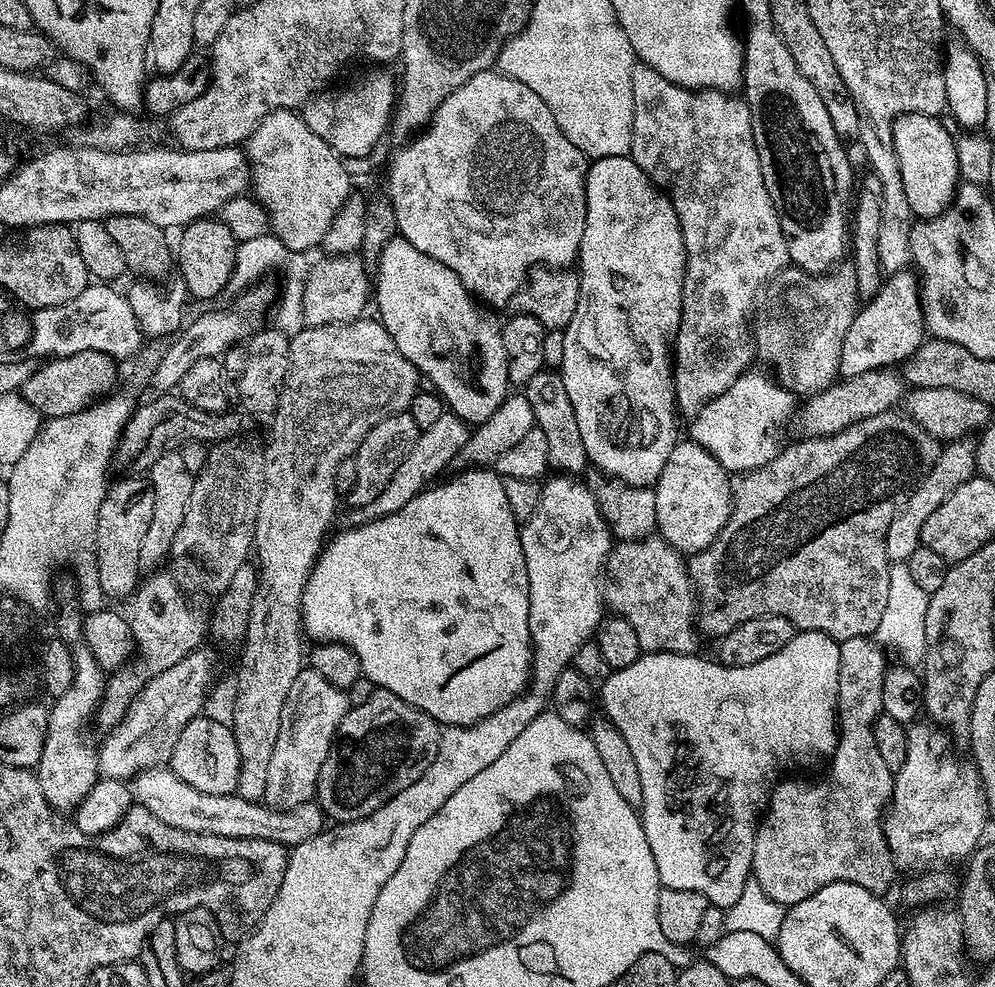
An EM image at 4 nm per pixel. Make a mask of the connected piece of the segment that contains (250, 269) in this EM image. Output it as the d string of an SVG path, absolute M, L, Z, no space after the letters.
M270 232L266 235L259 235L258 238L241 241L237 245L235 266L231 274L229 289L238 294L267 277L264 275L274 270L280 270L284 278L284 286L282 294L277 295L273 305L272 319L274 318L274 320L272 322L280 332L286 333L290 338L294 337L306 326L302 314L302 293L305 290L310 267L308 259L309 257L305 253L291 252L277 236L273 236Z

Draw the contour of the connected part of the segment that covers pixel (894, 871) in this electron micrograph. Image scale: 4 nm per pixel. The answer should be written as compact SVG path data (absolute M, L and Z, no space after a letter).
M867 636L839 641L839 646L840 669L836 703L838 735L836 750L830 757L832 769L829 770L828 777L817 784L803 784L800 780L777 783L771 789L766 811L759 821L754 838L754 882L762 886L766 895L774 898L774 902L785 906L802 902L822 890L822 886L834 882L850 882L871 892L884 894L891 886L892 879L898 876L898 869L892 860L882 827L882 817L892 799L894 772L886 766L886 762L882 762L882 754L878 754L878 745L874 742L874 722L884 711L882 682L886 671L886 652L875 639Z

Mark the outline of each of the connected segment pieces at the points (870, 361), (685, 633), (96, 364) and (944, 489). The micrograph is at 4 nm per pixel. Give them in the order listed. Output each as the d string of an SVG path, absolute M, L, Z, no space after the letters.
M912 270L891 273L881 283L879 292L867 301L868 304L859 309L850 322L850 330L846 330L846 342L842 342L842 358L840 359L840 376L849 378L873 372L879 368L892 368L903 365L920 348L926 339L924 315L920 305L920 281L917 273Z
M658 534L643 540L613 543L602 573L604 603L609 613L626 618L638 634L641 653L695 653L698 637L698 601L685 557Z
M98 351L78 352L68 357L52 358L41 363L22 389L23 398L43 417L74 415L109 395L115 388L115 359Z
M968 438L945 443L941 447L938 462L934 462L931 470L920 479L916 492L910 494L906 506L902 506L894 522L890 522L890 530L886 530L886 554L889 561L906 562L910 554L914 554L914 550L921 548L920 535L922 526L926 526L926 518L930 518L930 514L934 514L934 510L938 510L938 506L942 506L942 502L946 502L946 498L950 498L950 494L954 494L954 490L962 486L962 482L972 479L975 475L975 443Z

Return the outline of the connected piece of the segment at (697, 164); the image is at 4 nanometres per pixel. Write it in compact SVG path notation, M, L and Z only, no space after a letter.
M637 63L632 72L632 93L634 94L634 110L632 111L632 150L631 158L643 172L650 177L653 184L667 196L678 214L678 222L684 239L686 250L686 270L684 271L684 289L682 290L682 314L680 325L674 337L674 387L676 389L676 406L681 417L691 418L698 414L698 410L706 402L718 398L730 386L736 384L742 373L749 371L752 360L753 341L750 339L750 324L748 315L752 312L752 303L756 295L767 286L771 280L775 281L789 263L786 238L782 234L782 226L778 222L778 214L774 210L774 202L770 202L770 194L766 190L766 182L762 178L762 166L758 162L758 150L754 146L754 130L747 102L739 95L726 92L716 92L713 88L693 90L683 88L658 74L658 70L648 65Z

